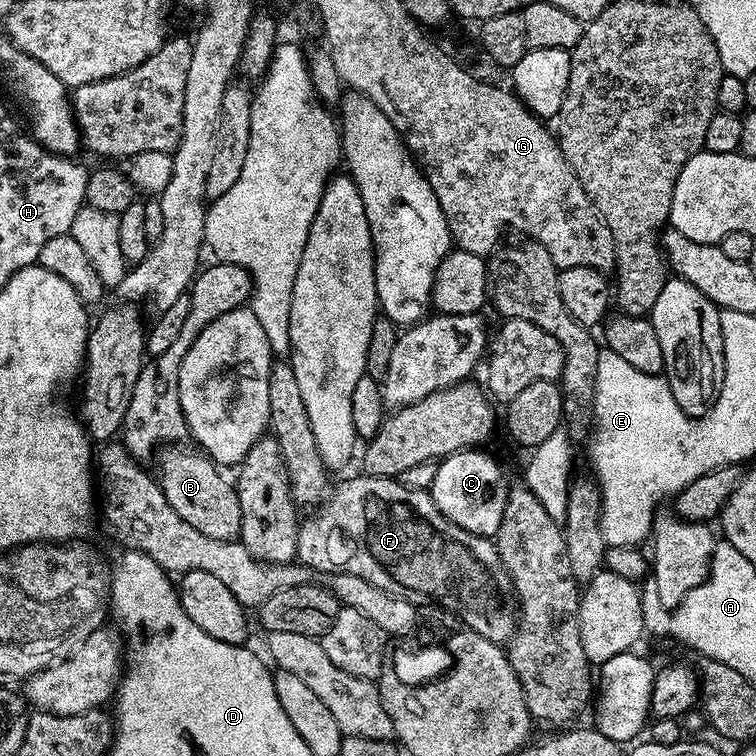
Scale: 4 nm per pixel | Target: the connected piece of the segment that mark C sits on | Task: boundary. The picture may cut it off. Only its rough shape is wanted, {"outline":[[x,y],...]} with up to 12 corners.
{"outline":[[484,450],[439,461],[430,491],[467,532],[495,534],[508,500]]}

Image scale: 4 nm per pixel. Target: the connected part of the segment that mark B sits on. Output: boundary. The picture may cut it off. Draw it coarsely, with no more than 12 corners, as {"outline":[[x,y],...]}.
{"outline":[[159,453],[166,502],[206,538],[235,540],[236,485],[207,455]]}

